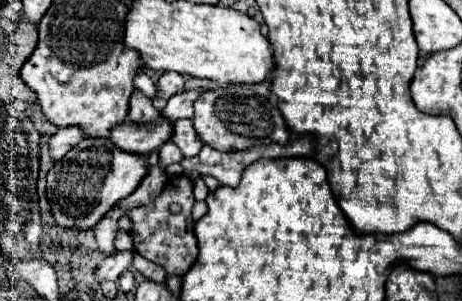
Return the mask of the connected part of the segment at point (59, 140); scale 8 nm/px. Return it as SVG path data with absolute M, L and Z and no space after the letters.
M65 126L59 128L57 134L53 134L49 146L51 146L51 156L53 160L63 158L73 146L77 146L77 142L85 140L85 132L81 132L81 126Z

